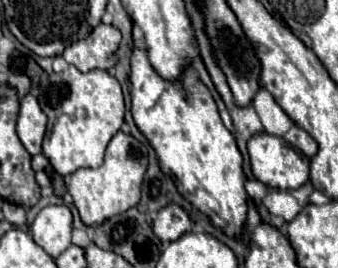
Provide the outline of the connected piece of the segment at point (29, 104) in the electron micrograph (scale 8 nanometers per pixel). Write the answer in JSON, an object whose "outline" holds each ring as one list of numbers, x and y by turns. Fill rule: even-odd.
{"outline":[[27,95,25,99,21,99,21,111,19,111,19,119,17,119,17,135,31,155,41,153,45,129,47,129,45,113,41,111,37,99,33,95]]}

